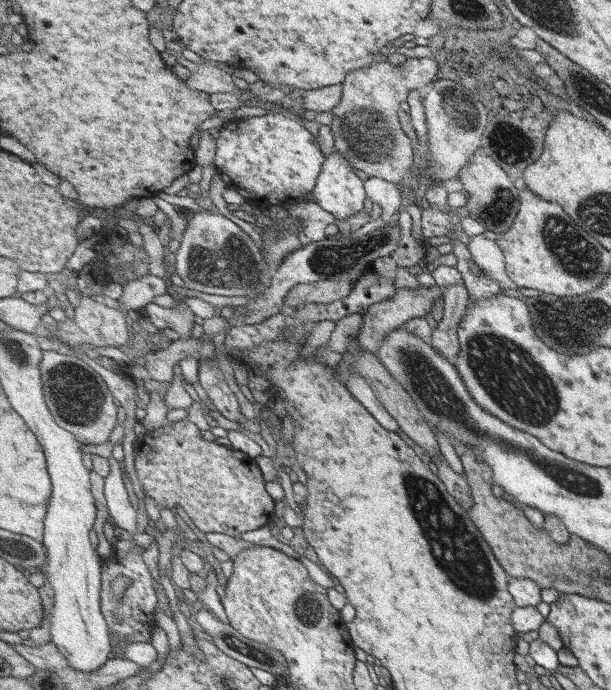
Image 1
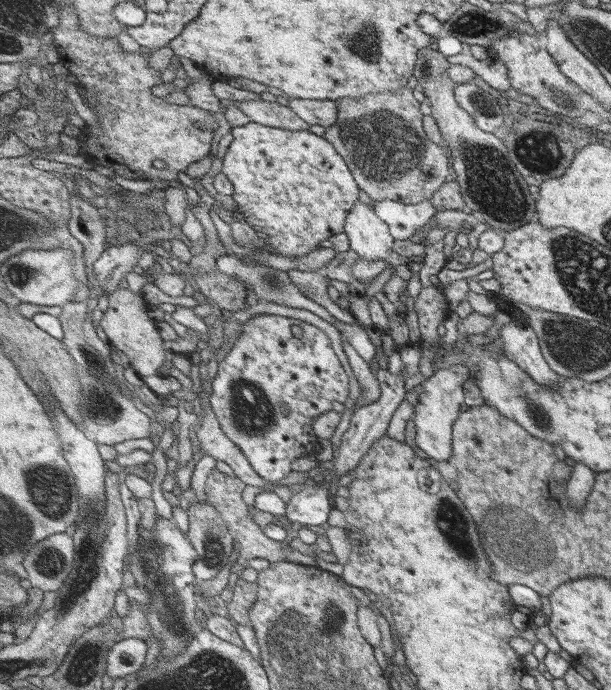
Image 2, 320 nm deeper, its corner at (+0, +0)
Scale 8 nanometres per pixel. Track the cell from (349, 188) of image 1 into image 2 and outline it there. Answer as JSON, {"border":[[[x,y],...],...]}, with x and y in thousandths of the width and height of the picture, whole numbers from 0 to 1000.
{"border":[[[589,291],[571,306],[565,333],[574,359],[607,380],[633,377],[648,355],[638,328],[614,312],[607,297]]]}

